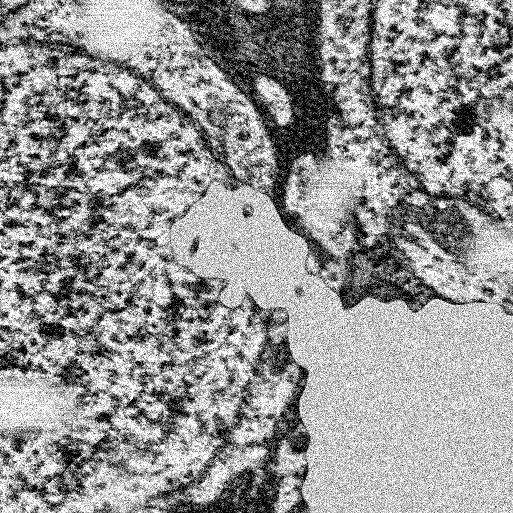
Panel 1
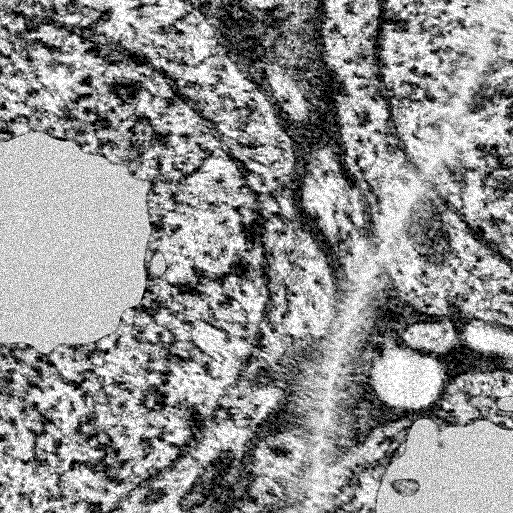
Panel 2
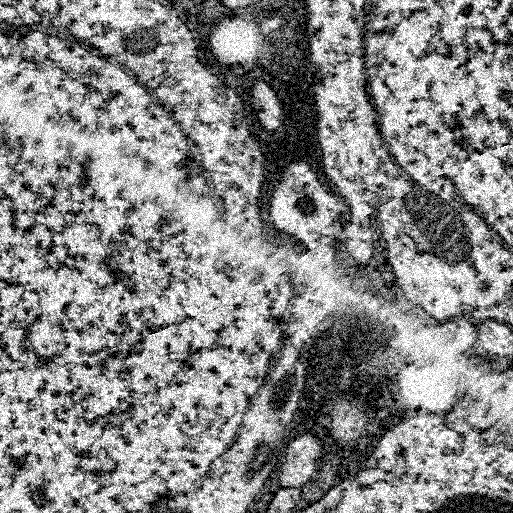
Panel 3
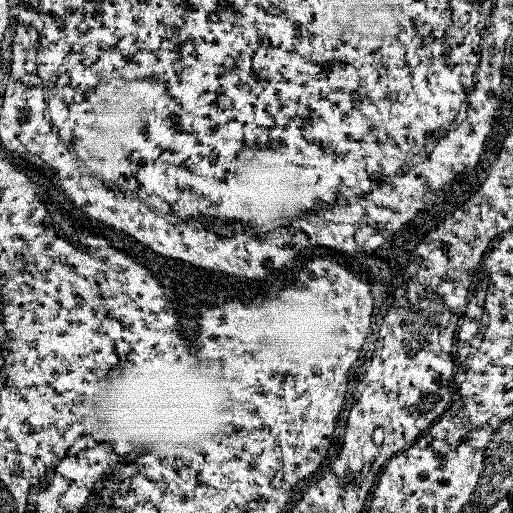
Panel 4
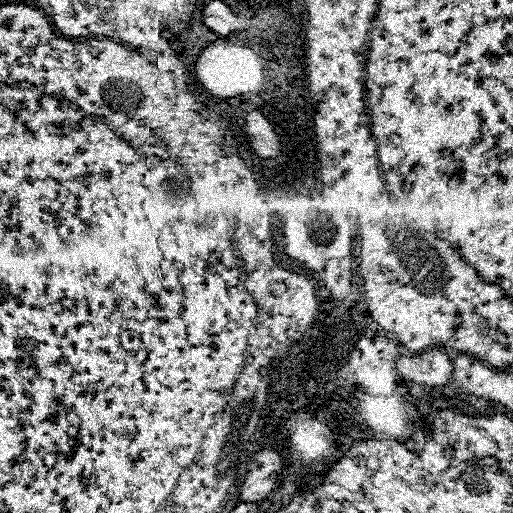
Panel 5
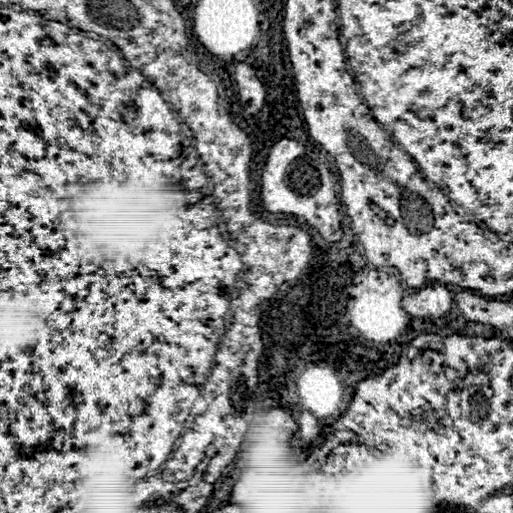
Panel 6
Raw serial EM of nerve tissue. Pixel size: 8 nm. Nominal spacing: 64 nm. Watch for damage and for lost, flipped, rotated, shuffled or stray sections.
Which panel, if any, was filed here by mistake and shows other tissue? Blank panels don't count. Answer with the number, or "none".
4

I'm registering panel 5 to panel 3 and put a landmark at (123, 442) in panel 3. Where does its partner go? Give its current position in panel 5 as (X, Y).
(100, 496)

